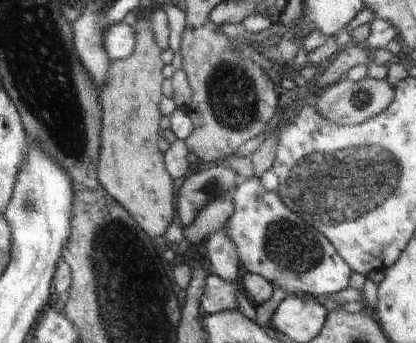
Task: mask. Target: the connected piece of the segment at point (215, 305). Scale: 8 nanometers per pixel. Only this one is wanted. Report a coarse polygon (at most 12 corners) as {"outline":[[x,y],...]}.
{"outline":[[210,272],[201,308],[236,308],[236,285]]}

